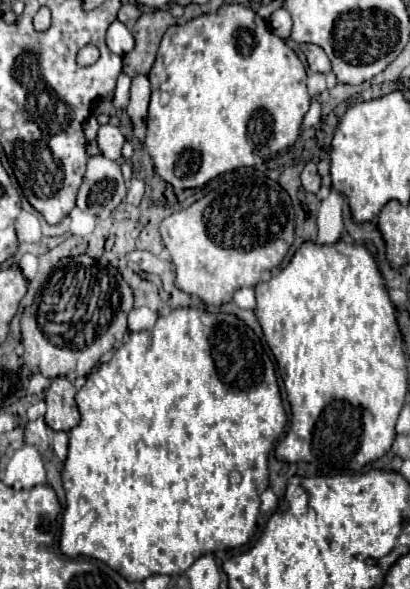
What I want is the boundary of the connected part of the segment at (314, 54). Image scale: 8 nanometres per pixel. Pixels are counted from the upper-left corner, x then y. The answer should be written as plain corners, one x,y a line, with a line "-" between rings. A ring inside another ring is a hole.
300,45
300,49
302,49
302,53
306,55
308,67
310,67
312,71
318,71
318,73
330,73
332,67
330,67
330,61
328,61
324,49
320,49
318,45

